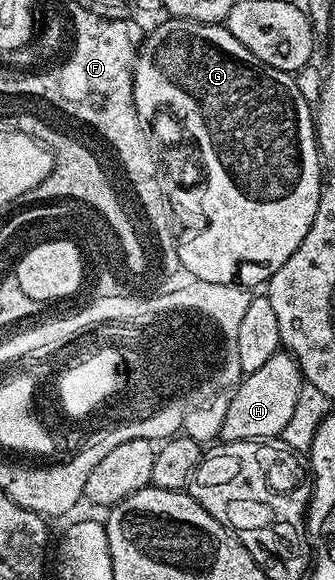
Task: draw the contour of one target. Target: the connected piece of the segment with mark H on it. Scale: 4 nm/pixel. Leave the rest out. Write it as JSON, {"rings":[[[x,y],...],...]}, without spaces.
{"rings":[[[281,352],[270,356],[265,366],[258,368],[258,372],[247,375],[231,391],[229,408],[226,409],[226,418],[219,437],[225,442],[259,442],[265,438],[280,438],[298,402],[301,385],[300,366],[291,354]]]}

